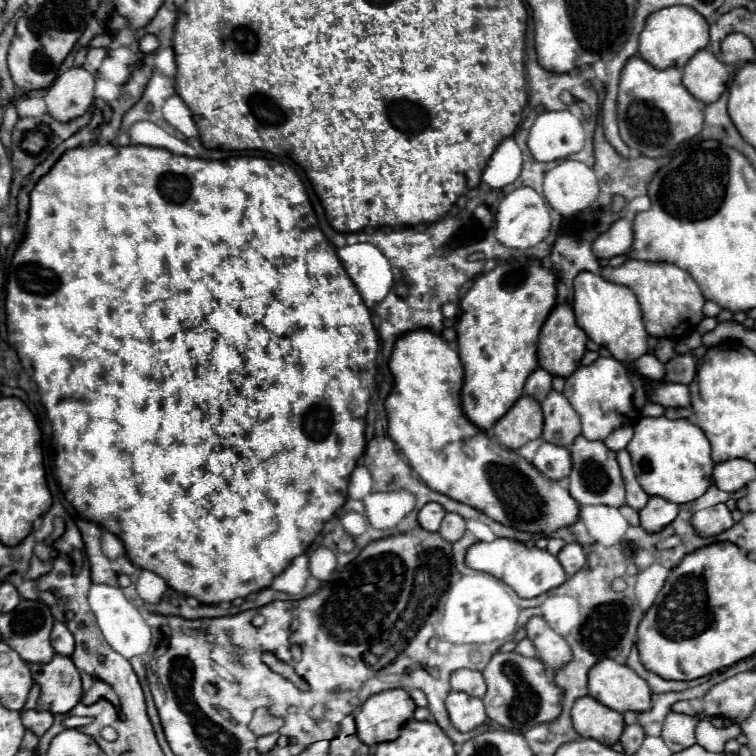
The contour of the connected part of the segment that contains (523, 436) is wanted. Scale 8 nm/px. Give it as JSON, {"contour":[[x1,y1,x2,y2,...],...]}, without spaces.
{"contour":[[521,396,511,406,511,410,493,426,497,442,507,446,509,450,519,450,529,440,541,438,541,430,543,430,541,406,531,396]]}

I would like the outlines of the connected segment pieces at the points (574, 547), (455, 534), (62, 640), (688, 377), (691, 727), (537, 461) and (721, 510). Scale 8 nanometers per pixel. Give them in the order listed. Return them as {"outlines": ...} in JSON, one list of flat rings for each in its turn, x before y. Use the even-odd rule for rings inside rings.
{"outlines":[[[573,542,565,544,563,550,557,554,557,558,559,558,563,570,567,572,567,576,573,576,575,572,579,572,583,568,583,564,587,562,583,546,581,544,573,544]],[[445,514,439,534,449,540,449,542,457,542,463,534,465,534,465,518,461,518,459,514]],[[55,622,53,626,53,632,51,632,51,644,53,644,53,650,57,654,63,654,63,656,71,656,73,654,73,634,65,628,63,622]],[[679,354,675,356,673,360,669,360,667,364,667,374,665,374,665,380,669,382,679,382,679,384,691,384,691,380,695,378,695,360,689,354]],[[677,712,667,714,661,738,665,740,665,744,669,746,671,752,681,752,681,750,695,744,697,722,699,720,689,714,677,714]],[[543,442,531,464,549,480,563,480,571,472,571,454,567,448]],[[717,504,705,510,699,510,693,514,691,524,701,536,715,536,727,528,731,528,735,522,731,518,731,512,725,504]]]}

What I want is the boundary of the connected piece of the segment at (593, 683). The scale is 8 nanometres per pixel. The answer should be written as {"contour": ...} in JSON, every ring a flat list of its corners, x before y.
{"contour":[[599,660,589,670,589,696,617,712,645,712,651,708,651,688,629,666]]}

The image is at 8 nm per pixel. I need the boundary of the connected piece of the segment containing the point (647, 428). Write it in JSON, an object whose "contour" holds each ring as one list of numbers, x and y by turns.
{"contour":[[665,416,645,418,635,424,635,434,627,444,631,454,637,482,649,496,661,496,673,504,687,504,697,500,711,486,711,472,715,462,711,460,711,446,703,430,685,418,669,420]]}

